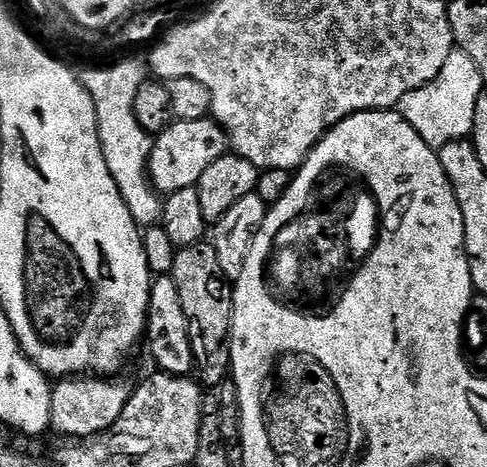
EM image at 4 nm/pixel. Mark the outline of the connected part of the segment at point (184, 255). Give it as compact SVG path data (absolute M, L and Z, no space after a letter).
M209 241L180 248L171 274L179 289L179 301L183 301L183 313L187 313L189 336L193 346L193 362L199 372L200 382L206 388L220 388L231 371L229 334L233 320L234 284L223 273L219 257L212 242Z

